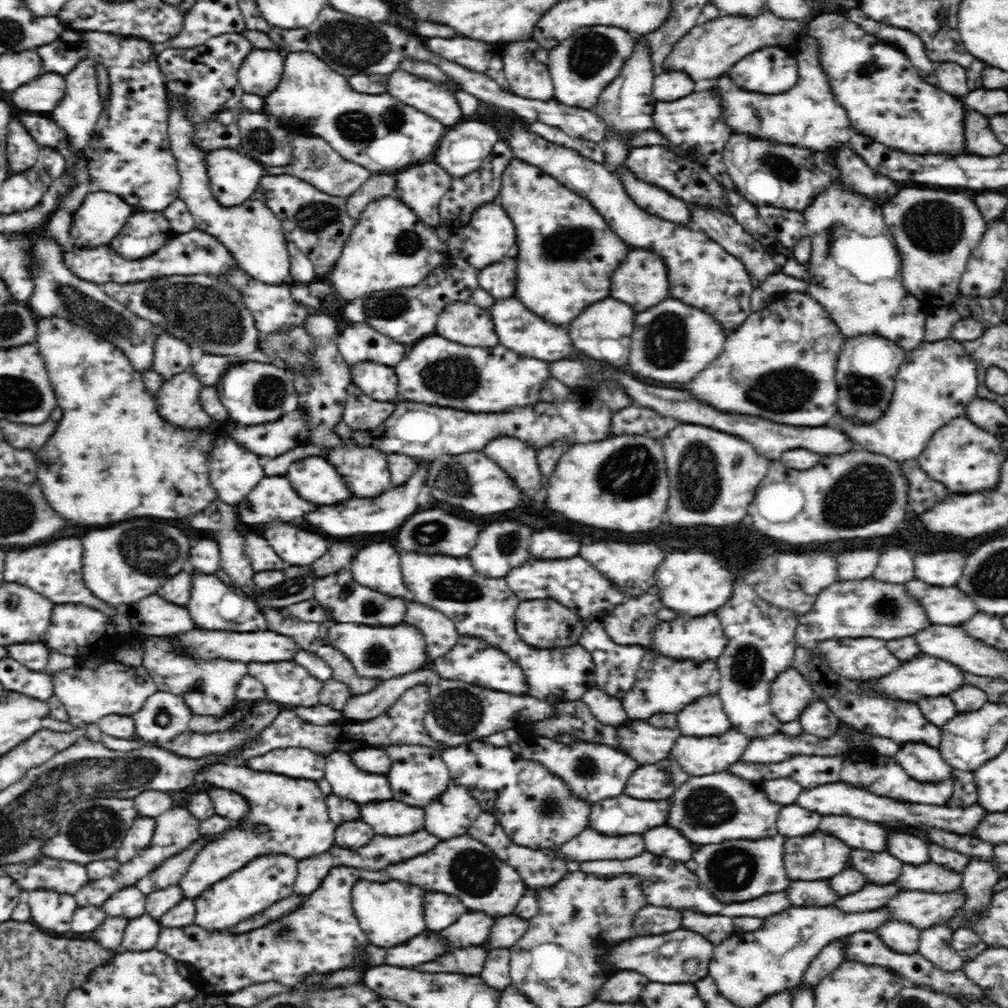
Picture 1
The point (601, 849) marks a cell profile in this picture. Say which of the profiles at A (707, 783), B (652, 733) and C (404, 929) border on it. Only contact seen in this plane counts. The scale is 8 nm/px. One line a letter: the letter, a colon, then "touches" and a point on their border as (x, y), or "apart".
A: apart
B: apart
C: apart

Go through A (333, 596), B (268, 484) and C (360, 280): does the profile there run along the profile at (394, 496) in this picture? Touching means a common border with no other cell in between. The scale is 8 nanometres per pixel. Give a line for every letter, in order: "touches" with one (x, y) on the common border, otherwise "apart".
A: apart
B: touches (311, 511)
C: apart

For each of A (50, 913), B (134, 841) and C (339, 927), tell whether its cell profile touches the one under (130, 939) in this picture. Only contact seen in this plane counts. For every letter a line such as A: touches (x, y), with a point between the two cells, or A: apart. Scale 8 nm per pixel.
A: apart
B: apart
C: touches (157, 937)

